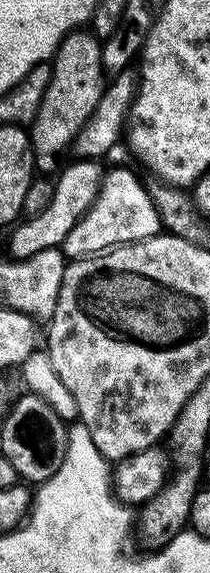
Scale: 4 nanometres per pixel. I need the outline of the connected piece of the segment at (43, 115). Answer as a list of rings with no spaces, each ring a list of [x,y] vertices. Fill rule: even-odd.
[[[77,30],[68,33],[56,48],[56,55],[50,63],[50,86],[46,86],[46,94],[42,94],[42,106],[38,106],[38,114],[30,126],[32,153],[36,159],[36,171],[40,174],[52,174],[61,167],[60,159],[64,152],[66,156],[82,126],[86,126],[86,122],[94,114],[106,87],[102,44],[91,31]]]

